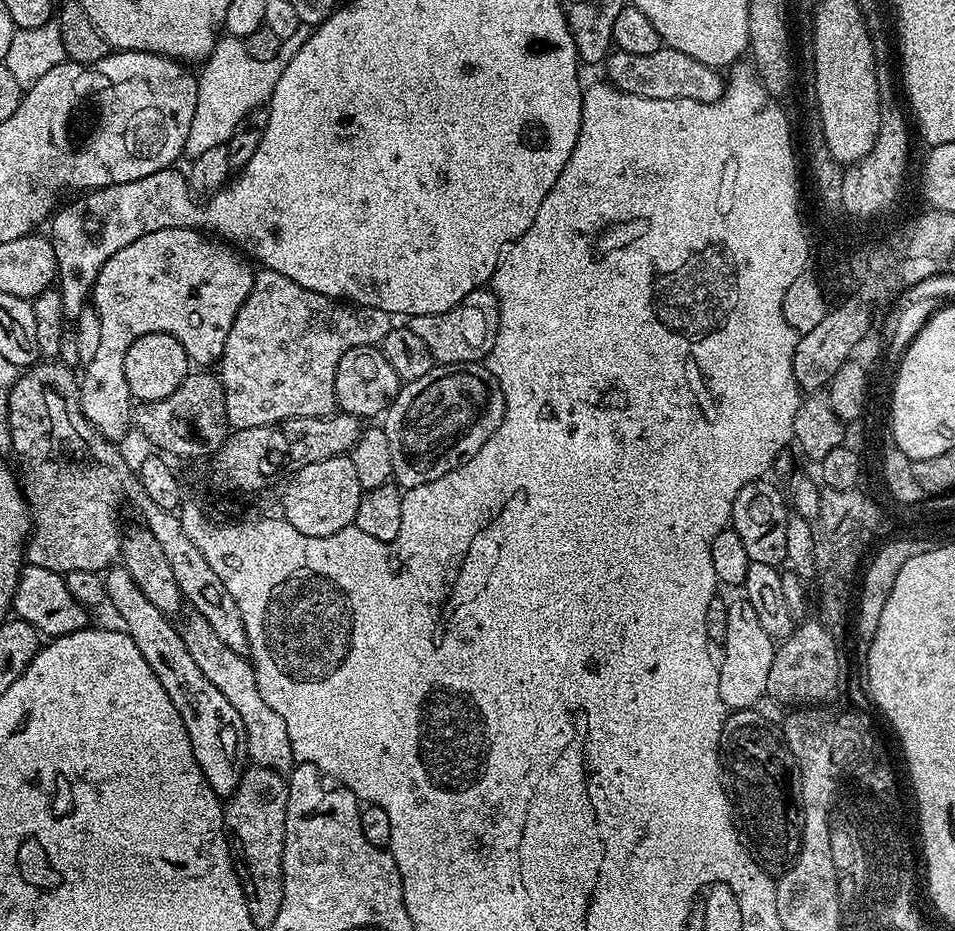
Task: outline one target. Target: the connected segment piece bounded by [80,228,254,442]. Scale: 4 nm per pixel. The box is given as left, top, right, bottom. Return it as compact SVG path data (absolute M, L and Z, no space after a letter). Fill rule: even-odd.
M195 228L154 230L130 242L130 246L122 246L122 250L118 250L118 254L111 256L98 270L98 278L92 286L90 307L100 319L102 338L98 341L94 358L83 369L84 376L82 372L80 405L88 421L110 441L119 441L119 436L128 424L130 393L124 373L124 359L126 350L130 350L130 346L139 336L151 332L175 333L180 320L184 320L182 343L193 365L208 364L211 360L213 363L224 355L230 326L234 326L238 310L242 310L246 298L252 292L254 268L235 247L216 238L207 240L203 234L205 235L203 231Z

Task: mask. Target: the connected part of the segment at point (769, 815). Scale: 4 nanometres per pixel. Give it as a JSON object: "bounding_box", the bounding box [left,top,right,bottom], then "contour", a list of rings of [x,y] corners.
{"bounding_box":[720,708,804,874],"contour":[[[741,708],[729,711],[724,722],[724,729],[720,735],[720,774],[724,782],[724,789],[728,791],[728,801],[732,803],[732,810],[736,818],[736,828],[740,832],[740,839],[743,840],[744,847],[747,848],[748,853],[768,872],[773,874],[787,872],[796,863],[796,858],[800,854],[800,841],[804,838],[804,813],[802,805],[800,806],[800,795],[802,795],[800,774],[796,767],[796,760],[790,754],[787,742],[784,741],[781,729],[775,724],[766,722],[766,718],[762,718],[762,714],[758,714],[753,709]]]}

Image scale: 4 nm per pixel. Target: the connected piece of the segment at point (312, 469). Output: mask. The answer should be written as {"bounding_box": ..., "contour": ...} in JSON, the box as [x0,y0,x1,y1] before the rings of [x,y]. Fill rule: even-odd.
{"bounding_box":[280,455,362,536],"contour":[[[351,455],[326,458],[322,462],[301,464],[288,480],[284,493],[280,496],[282,518],[298,534],[325,536],[338,534],[338,530],[353,527],[358,514],[358,502],[362,489],[358,482],[358,473],[354,471]]]}

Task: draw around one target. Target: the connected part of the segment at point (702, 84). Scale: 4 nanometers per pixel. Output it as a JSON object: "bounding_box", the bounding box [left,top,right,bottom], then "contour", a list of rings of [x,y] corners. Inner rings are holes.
{"bounding_box":[606,46,726,106],"contour":[[[662,46],[654,50],[654,54],[626,54],[616,50],[606,61],[608,68],[607,83],[620,92],[632,92],[642,98],[655,100],[692,100],[711,106],[724,93],[726,80],[717,69],[698,62],[698,58],[690,58],[690,54],[682,54],[682,50]]]}

